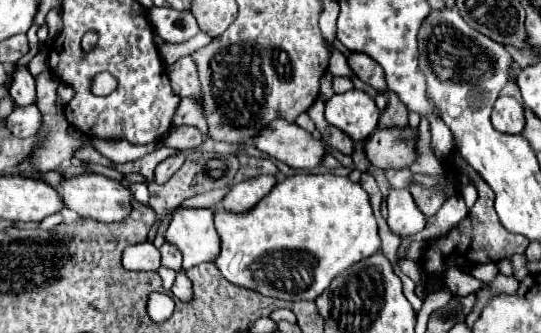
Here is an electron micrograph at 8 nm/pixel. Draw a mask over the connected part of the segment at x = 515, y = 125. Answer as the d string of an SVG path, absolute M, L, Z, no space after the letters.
M499 96L491 112L491 122L499 132L519 134L525 126L521 102L513 96Z

